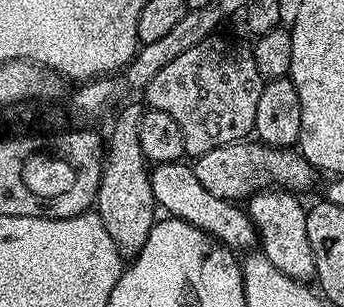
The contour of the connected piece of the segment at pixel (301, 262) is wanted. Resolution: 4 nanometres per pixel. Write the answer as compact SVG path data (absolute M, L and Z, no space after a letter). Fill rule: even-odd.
M271 188L260 190L250 195L248 199L248 213L250 223L258 233L260 252L272 264L272 268L284 272L297 282L313 283L316 278L316 256L312 256L312 240L308 240L307 207L297 193ZM250 205L250 206L249 206Z

